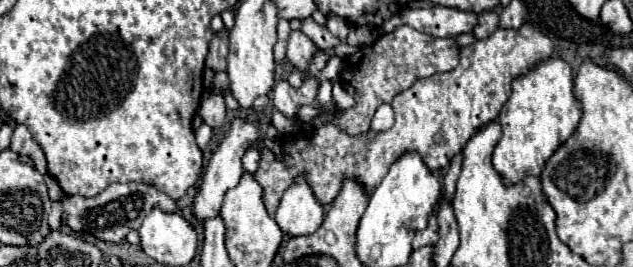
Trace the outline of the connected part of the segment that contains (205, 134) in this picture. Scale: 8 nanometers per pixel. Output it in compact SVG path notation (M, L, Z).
M203 123L199 129L195 129L197 145L199 145L201 149L205 149L205 147L207 147L207 143L209 143L209 139L211 139L211 135L213 135L213 129L211 129L211 127L207 127L207 125Z

